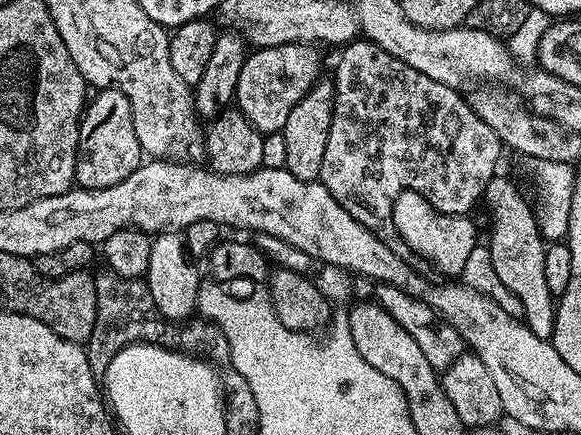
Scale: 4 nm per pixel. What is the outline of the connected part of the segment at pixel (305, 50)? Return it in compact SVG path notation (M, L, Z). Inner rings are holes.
M287 43L253 50L242 65L236 86L235 104L246 121L261 135L283 132L290 109L306 97L306 93L321 78L319 46L311 43Z

